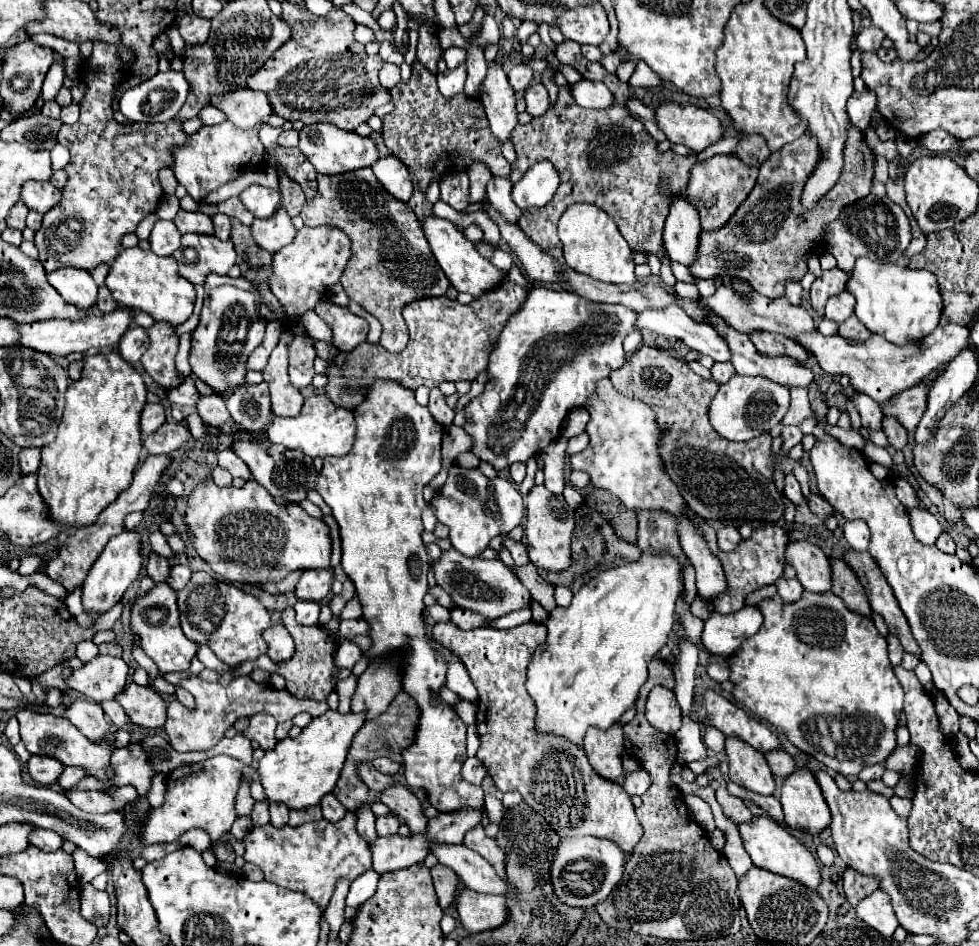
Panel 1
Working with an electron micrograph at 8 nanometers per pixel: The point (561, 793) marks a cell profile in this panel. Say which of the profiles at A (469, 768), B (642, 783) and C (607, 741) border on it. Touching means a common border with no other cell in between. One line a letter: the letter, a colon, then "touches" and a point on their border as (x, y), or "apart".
A: touches (482, 764)
B: touches (625, 789)
C: touches (596, 770)

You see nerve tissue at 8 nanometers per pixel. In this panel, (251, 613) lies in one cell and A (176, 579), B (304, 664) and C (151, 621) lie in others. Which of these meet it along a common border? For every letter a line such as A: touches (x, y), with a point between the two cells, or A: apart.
A: touches (187, 583)
B: touches (248, 660)
C: touches (180, 624)

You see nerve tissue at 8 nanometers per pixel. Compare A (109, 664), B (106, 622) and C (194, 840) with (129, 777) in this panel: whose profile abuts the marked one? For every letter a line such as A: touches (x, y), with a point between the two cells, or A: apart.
A: apart
B: apart
C: apart

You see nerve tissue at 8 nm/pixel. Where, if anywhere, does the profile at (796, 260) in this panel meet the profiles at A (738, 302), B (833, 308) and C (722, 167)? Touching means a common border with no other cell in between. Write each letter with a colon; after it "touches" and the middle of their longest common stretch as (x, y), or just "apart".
A: touches (766, 296)
B: apart
C: touches (738, 206)

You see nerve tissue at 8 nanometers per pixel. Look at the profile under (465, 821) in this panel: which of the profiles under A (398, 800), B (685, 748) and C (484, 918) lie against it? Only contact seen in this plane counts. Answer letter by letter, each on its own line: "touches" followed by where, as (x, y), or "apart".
A: touches (427, 826)
B: apart
C: apart

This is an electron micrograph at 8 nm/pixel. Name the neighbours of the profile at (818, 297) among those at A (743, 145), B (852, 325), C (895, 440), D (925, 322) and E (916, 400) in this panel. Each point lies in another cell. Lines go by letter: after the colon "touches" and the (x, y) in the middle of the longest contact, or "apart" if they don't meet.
A: apart
B: apart
C: apart
D: touches (847, 281)
E: apart

